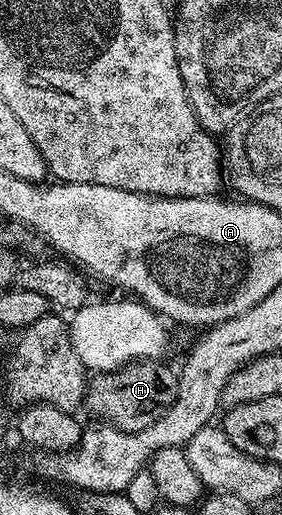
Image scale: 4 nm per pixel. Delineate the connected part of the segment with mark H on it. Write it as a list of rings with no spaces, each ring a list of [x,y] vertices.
[[[141,360],[139,362],[130,362],[121,370],[109,370],[100,372],[91,379],[86,395],[87,409],[92,409],[97,414],[97,419],[106,420],[107,425],[117,426],[120,430],[130,433],[138,433],[140,429],[147,428],[159,417],[167,412],[174,404],[176,393],[178,392],[177,371],[171,370],[160,360]]]

